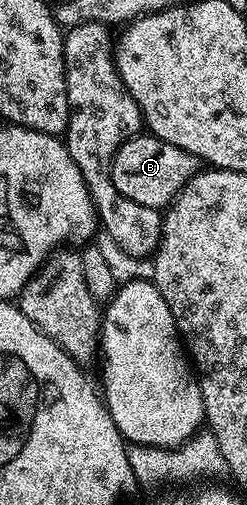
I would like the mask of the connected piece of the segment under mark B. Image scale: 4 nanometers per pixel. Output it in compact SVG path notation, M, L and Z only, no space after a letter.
M137 135L130 138L122 147L116 149L116 154L112 160L112 182L114 187L126 199L134 203L142 203L142 207L163 210L176 200L176 196L182 191L182 187L191 177L195 177L198 172L198 158L190 155L188 151L182 151L180 147L174 147L162 139L151 135Z

